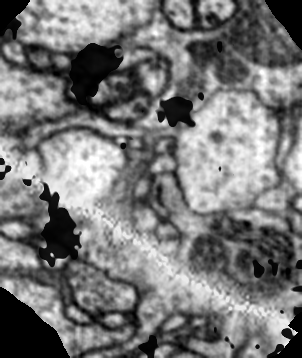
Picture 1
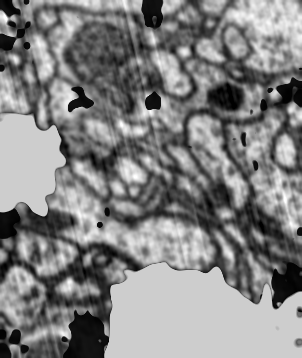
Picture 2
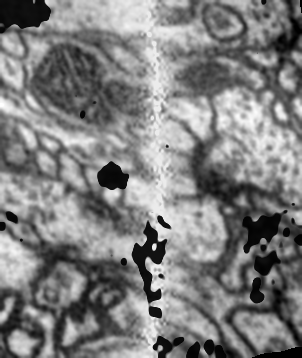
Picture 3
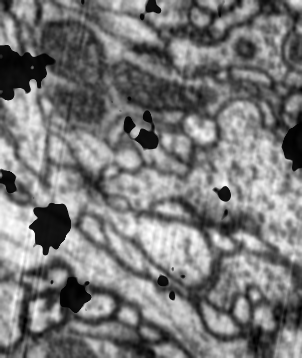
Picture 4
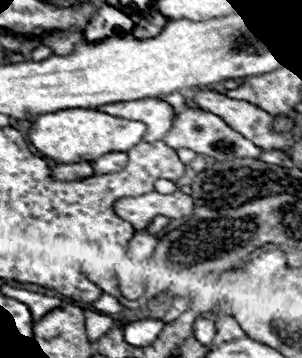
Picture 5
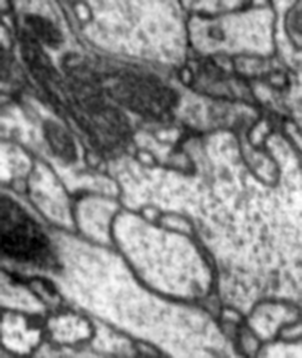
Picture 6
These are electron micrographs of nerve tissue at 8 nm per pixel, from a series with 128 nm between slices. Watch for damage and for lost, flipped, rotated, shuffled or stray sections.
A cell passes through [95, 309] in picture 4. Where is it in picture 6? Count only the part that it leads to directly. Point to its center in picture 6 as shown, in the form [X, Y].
[67, 329]

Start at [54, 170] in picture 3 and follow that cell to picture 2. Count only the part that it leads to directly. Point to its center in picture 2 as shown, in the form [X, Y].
[43, 115]

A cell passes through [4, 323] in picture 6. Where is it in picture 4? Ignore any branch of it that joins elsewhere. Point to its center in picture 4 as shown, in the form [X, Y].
[42, 314]

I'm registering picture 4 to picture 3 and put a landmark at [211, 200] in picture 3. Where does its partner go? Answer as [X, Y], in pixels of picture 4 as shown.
[206, 220]

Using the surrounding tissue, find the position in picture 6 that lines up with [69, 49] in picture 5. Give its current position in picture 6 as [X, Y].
[120, 324]

